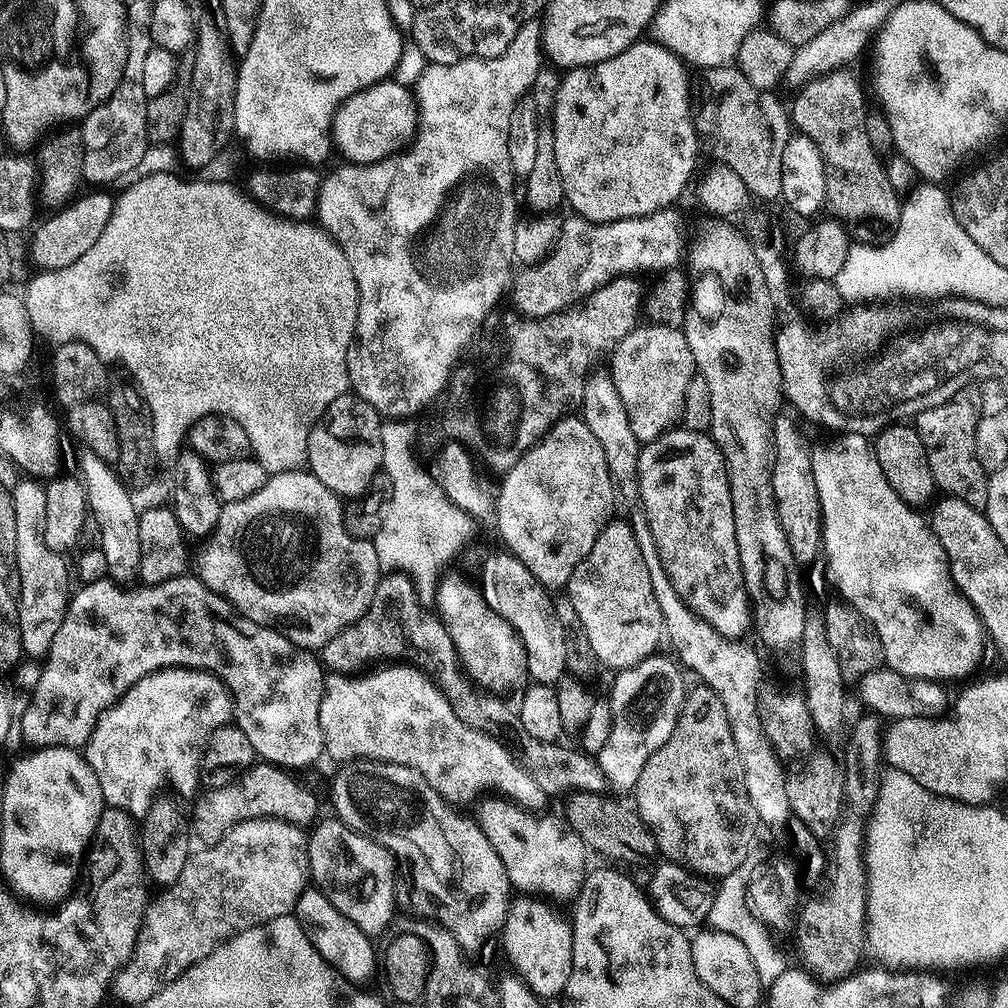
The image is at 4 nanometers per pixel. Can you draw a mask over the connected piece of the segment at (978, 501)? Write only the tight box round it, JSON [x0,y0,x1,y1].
[914,386,989,509]

